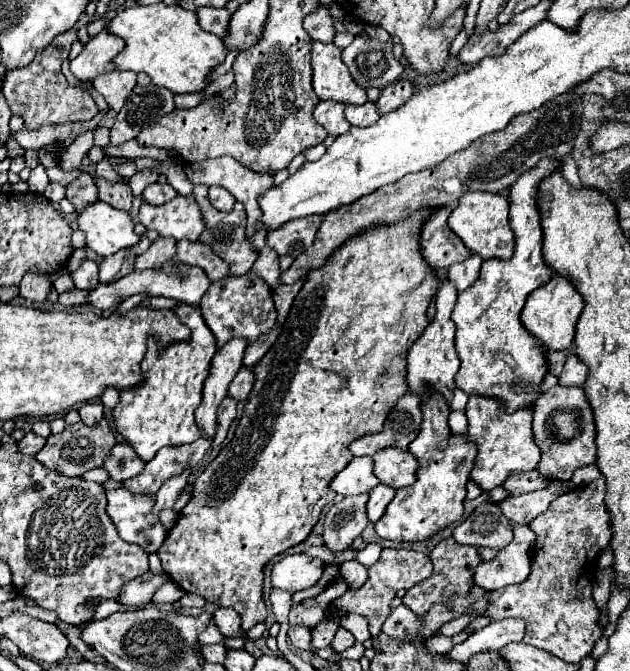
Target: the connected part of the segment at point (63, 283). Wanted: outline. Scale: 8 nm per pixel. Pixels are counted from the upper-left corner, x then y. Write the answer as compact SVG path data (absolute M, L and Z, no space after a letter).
M68 272L60 274L60 278L54 282L54 288L56 288L56 292L58 292L58 294L64 294L64 292L74 292L74 290L76 290L74 280L72 280L72 276L70 276Z

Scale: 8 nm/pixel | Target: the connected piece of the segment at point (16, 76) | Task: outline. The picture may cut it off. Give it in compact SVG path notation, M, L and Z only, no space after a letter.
M72 30L56 36L50 46L46 46L38 56L28 64L26 68L8 72L2 84L2 92L6 96L6 102L12 110L12 114L22 116L28 130L40 128L42 124L62 124L62 122L76 122L76 120L90 120L98 114L98 106L80 88L74 88L66 82L64 74L60 72L62 62L70 54L70 44L76 40L76 34Z

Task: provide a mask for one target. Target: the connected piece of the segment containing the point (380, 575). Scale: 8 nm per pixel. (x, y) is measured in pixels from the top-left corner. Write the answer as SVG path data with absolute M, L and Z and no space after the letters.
M384 548L380 560L368 568L368 580L364 582L364 586L358 590L346 590L344 596L332 600L328 606L328 612L330 614L338 612L338 616L348 614L348 612L360 614L360 616L368 618L370 634L378 636L382 632L384 620L390 616L392 600L394 600L396 592L400 588L412 588L414 584L422 582L430 574L430 570L432 570L432 562L422 552L406 550L406 548Z

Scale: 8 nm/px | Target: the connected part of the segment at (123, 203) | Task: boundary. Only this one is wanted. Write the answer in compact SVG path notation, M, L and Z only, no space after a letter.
M96 178L98 180L98 188L100 188L100 194L98 194L98 200L102 202L108 202L110 206L118 208L118 210L130 210L132 206L132 188L128 184L116 184L116 182L108 182L108 180L102 180L102 178Z

